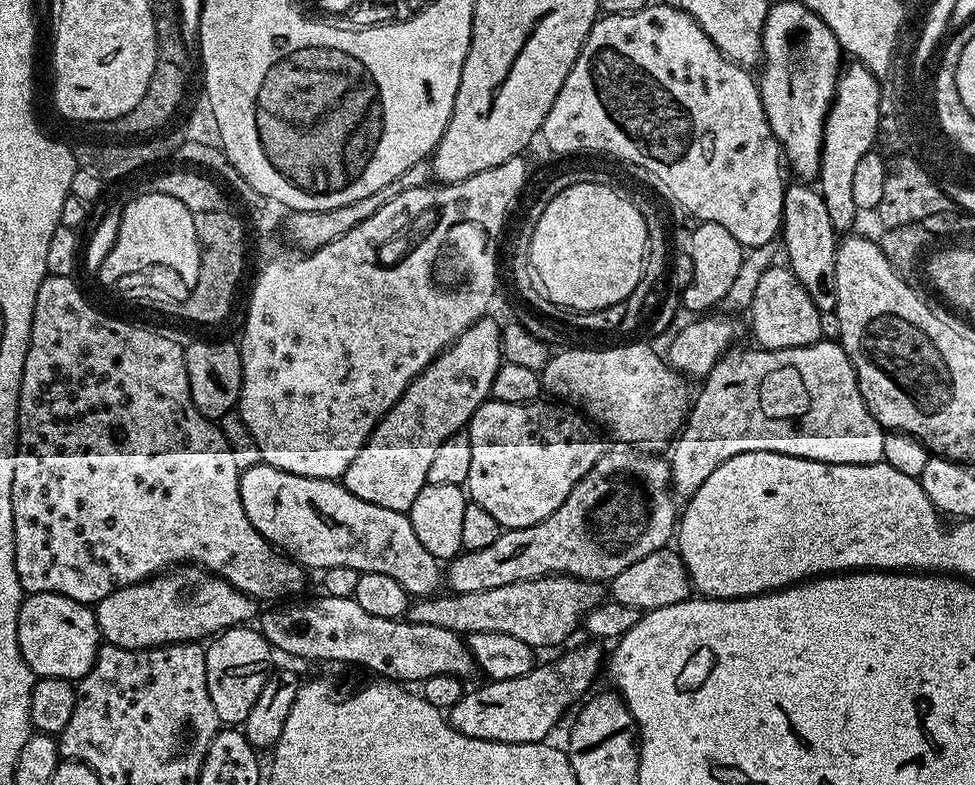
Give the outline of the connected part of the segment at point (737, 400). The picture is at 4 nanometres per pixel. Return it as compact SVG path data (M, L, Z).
M821 342L801 348L787 348L786 350L774 350L773 352L752 346L749 352L736 351L725 352L720 361L712 367L710 374L703 377L701 384L704 385L701 386L700 393L697 396L695 393L690 404L690 411L683 421L684 433L677 438L676 445L672 448L670 467L672 470L672 486L677 497L692 497L700 489L702 482L706 482L706 478L710 478L710 474L714 474L714 470L718 470L718 466L722 462L726 462L743 452L753 450L767 450L787 456L801 456L807 460L817 460L823 464L879 464L883 461L882 442L884 441L885 429L881 428L880 423L872 417L870 410L865 406L858 382L854 379L852 363L841 344L838 342Z

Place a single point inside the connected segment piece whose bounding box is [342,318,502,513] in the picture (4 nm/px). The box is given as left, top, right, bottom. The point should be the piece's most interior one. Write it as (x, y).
(394, 463)

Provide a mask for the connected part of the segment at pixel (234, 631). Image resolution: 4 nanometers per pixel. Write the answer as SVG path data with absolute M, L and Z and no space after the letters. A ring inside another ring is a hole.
M252 626L226 628L205 647L206 686L210 690L210 702L218 714L221 725L243 725L254 707L263 684L270 673L268 659L274 656L274 649L263 633Z

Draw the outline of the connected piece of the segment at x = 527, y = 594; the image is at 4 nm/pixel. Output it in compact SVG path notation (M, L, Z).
M539 576L536 580L510 582L510 586L494 586L494 590L478 590L477 592L457 592L448 596L435 595L433 598L420 598L409 607L406 616L414 623L425 623L429 626L445 627L459 634L474 632L497 632L498 634L514 634L514 638L522 638L534 650L548 648L551 644L560 644L575 628L584 623L590 610L597 608L605 599L599 583L591 580L579 580L577 576Z

